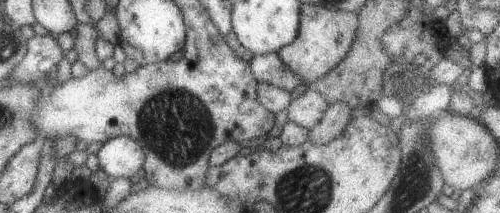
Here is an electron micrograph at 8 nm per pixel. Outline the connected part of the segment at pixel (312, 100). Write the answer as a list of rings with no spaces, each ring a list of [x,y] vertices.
[[[308,88],[302,95],[293,99],[292,105],[288,108],[288,120],[311,131],[316,124],[321,122],[329,107],[330,102],[324,94]]]

